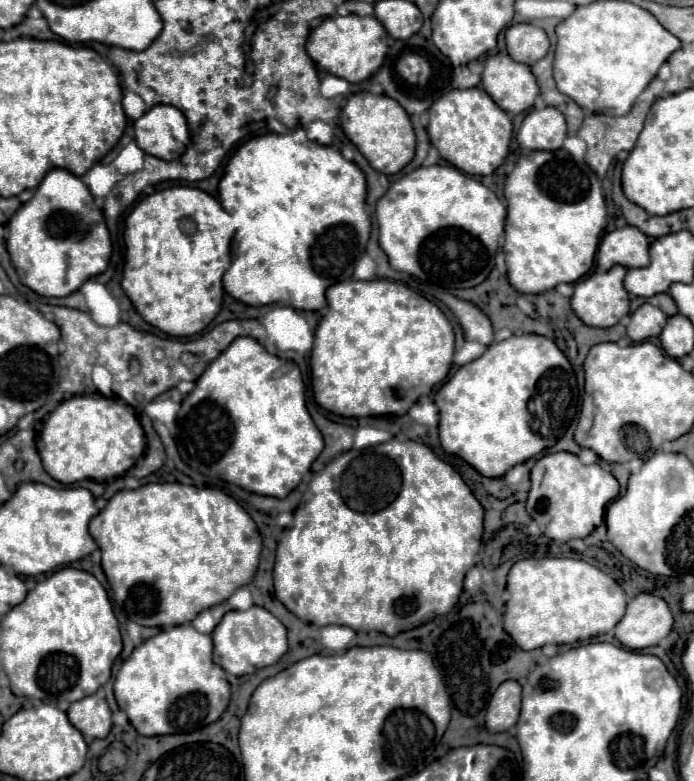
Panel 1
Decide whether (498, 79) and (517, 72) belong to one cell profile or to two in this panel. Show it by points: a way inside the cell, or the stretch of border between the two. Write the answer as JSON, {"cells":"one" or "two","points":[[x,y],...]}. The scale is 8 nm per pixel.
{"cells":"one","points":[[514,81]]}

